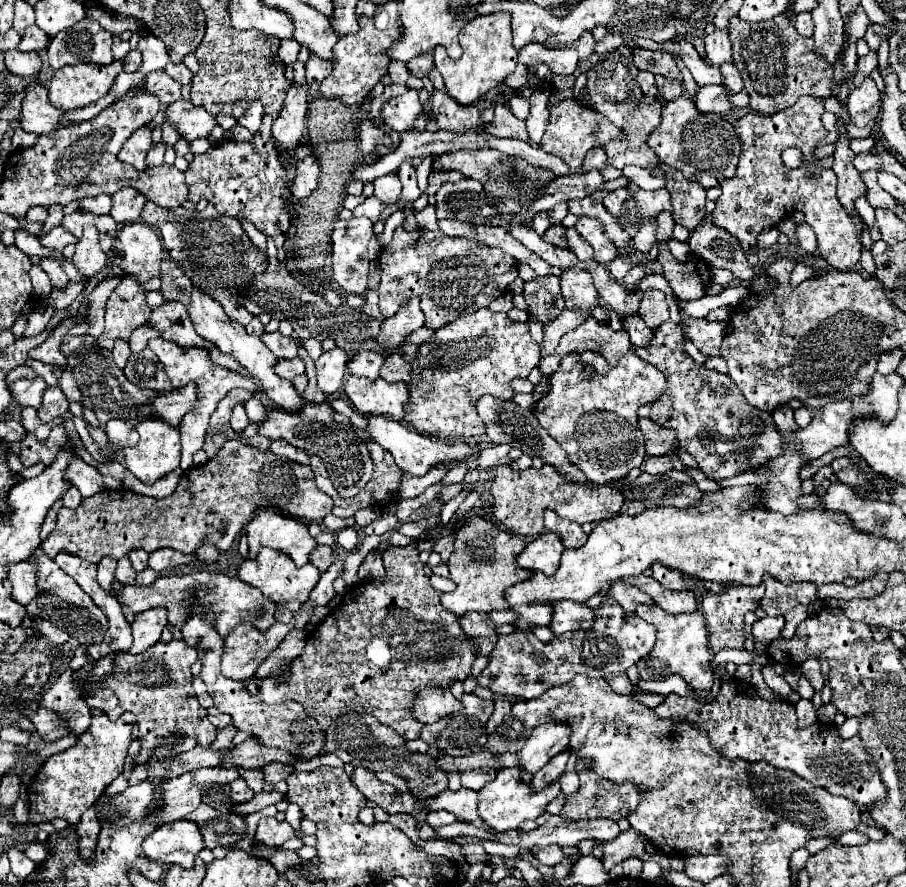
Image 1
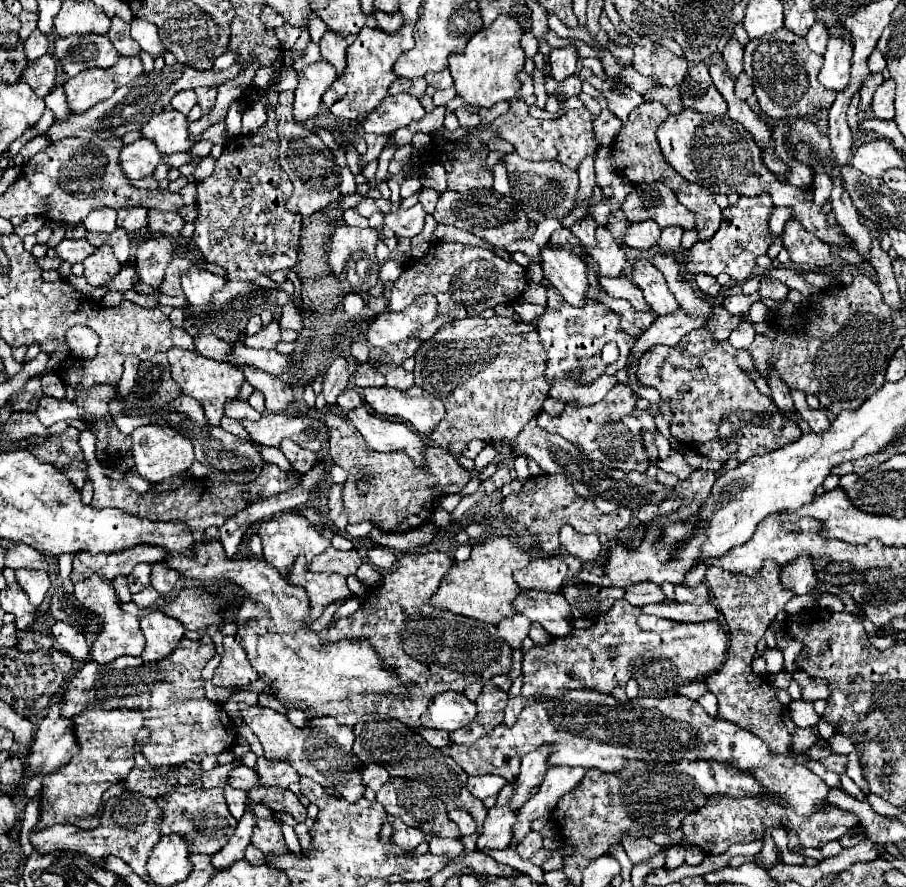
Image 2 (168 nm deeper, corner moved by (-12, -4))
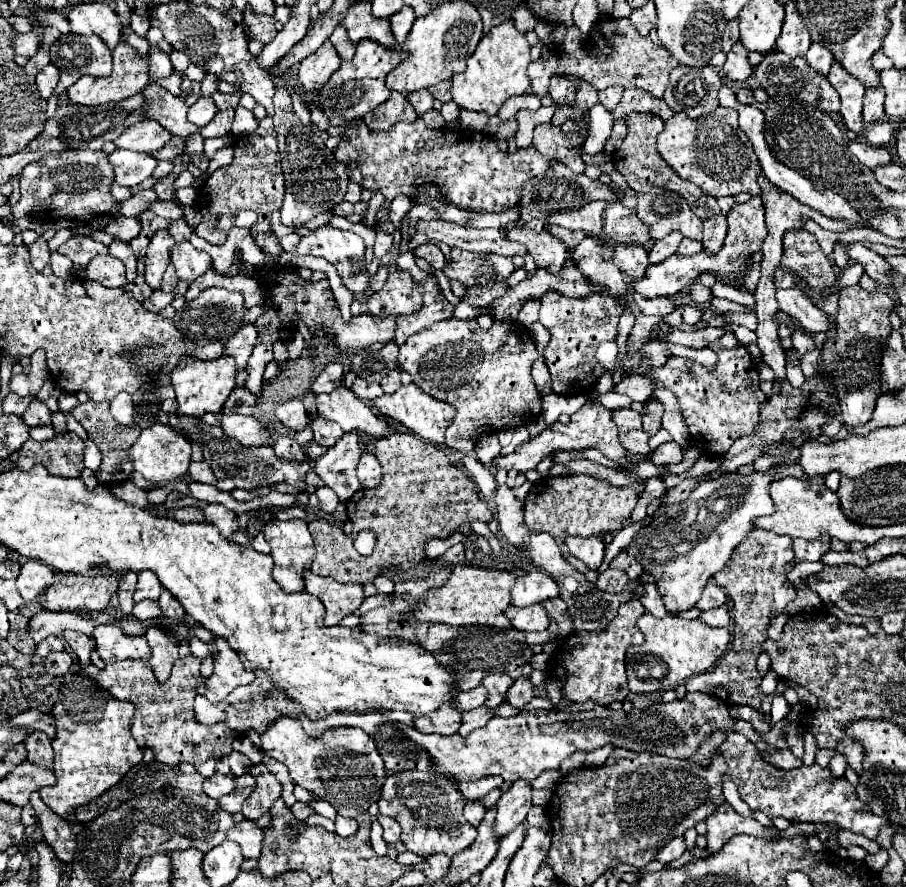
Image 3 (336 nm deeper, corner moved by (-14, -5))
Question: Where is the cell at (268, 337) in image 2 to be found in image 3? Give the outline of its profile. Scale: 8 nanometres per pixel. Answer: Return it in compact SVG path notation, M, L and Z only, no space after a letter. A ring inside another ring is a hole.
M254 325L240 327L226 343L224 343L224 355L230 355L236 359L238 367L244 367L248 363L248 357L252 355L252 349L256 345L256 329Z

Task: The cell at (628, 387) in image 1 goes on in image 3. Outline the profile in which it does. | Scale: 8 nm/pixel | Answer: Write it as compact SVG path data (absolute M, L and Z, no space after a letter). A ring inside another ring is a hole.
M586 401L586 405L576 411L572 415L572 421L568 425L562 425L562 423L556 423L552 429L548 427L542 435L534 437L534 439L528 439L524 445L520 445L516 449L516 453L510 453L510 455L498 455L494 461L492 461L492 467L498 471L498 469L514 469L518 473L526 473L530 469L534 469L544 457L552 457L556 449L598 449L602 451L606 457L610 457L612 461L620 463L620 465L628 465L628 453L626 449L620 445L618 441L618 433L616 433L616 423L612 421L612 411L602 407L600 403L596 401Z

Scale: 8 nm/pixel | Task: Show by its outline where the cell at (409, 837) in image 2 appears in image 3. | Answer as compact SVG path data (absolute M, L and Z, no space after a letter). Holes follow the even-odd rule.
M376 815L376 819L378 819L378 823L382 825L382 829L384 829L384 833L382 833L382 837L384 837L384 841L386 843L396 843L398 839L400 839L400 825L394 821L394 819L390 819L390 817L386 817L386 815Z

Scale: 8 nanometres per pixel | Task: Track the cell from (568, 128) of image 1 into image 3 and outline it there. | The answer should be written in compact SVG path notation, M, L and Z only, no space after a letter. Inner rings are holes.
M544 123L534 129L534 147L540 153L544 153L556 161L562 161L573 172L584 173L586 169L584 161L580 159L578 153L572 153L570 147L580 149L586 135L588 135L588 131L584 127L580 127L576 133L562 133L558 127Z

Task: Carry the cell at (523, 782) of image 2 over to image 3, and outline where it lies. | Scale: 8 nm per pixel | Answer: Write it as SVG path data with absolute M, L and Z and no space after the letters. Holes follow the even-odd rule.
M524 779L512 783L512 787L500 795L496 803L496 821L494 821L494 835L498 839L512 833L526 819L526 813L532 807L530 797L532 787Z

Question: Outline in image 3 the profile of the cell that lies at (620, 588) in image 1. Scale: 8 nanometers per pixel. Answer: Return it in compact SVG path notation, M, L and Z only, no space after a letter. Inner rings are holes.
M726 605L702 611L698 619L702 619L710 627L728 627L730 625L730 615L728 615L728 607Z

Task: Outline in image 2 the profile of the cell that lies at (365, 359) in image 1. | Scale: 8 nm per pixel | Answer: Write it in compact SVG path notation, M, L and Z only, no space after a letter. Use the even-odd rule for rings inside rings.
M364 362L356 368L354 384L360 388L366 388L366 386L384 386L386 382L384 382L384 376L380 372L376 372L368 362Z

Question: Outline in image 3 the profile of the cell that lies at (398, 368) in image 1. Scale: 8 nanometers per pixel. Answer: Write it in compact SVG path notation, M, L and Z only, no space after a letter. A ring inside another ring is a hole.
M398 369L390 371L390 373L380 381L380 385L382 385L384 393L394 393L394 391L398 391L398 387L402 385L402 383L400 383L400 371L398 371Z

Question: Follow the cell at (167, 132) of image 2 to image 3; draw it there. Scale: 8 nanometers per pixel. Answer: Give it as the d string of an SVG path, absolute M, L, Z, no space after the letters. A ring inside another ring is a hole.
M138 121L132 127L128 127L116 141L116 147L130 149L130 151L144 151L152 153L156 149L162 149L172 135L158 125L158 121Z

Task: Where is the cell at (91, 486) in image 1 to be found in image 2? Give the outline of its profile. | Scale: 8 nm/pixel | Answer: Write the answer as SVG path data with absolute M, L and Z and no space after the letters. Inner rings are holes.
M66 428L62 434L54 434L52 438L40 442L40 444L30 444L28 450L40 460L54 464L70 482L76 490L84 486L88 480L88 464L84 460L82 448L78 444L80 430L76 428Z

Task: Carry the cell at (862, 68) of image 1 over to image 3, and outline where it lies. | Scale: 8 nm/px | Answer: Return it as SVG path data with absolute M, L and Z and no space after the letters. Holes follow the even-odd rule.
M866 89L864 95L864 121L878 123L884 119L884 89Z

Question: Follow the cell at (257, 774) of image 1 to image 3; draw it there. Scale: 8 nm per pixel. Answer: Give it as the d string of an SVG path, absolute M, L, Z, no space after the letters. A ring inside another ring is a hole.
M212 775L212 777L204 779L204 793L212 799L218 799L218 797L222 797L234 789L234 779L236 779L234 775L228 775L228 777Z

